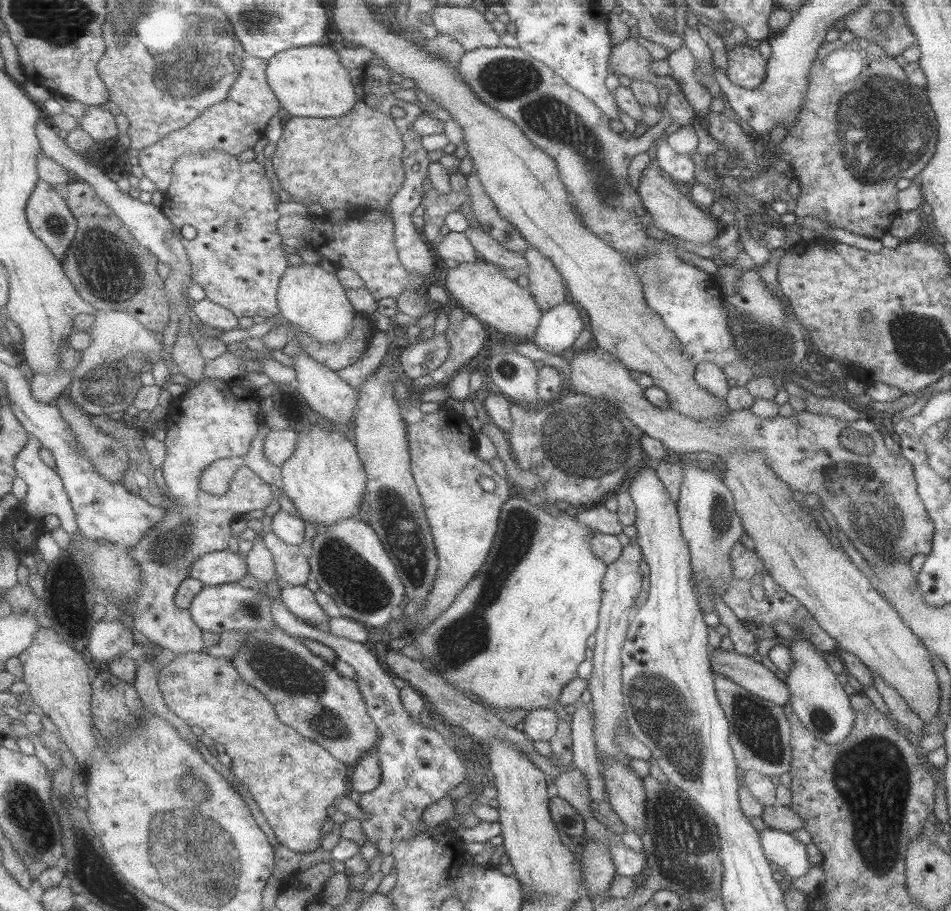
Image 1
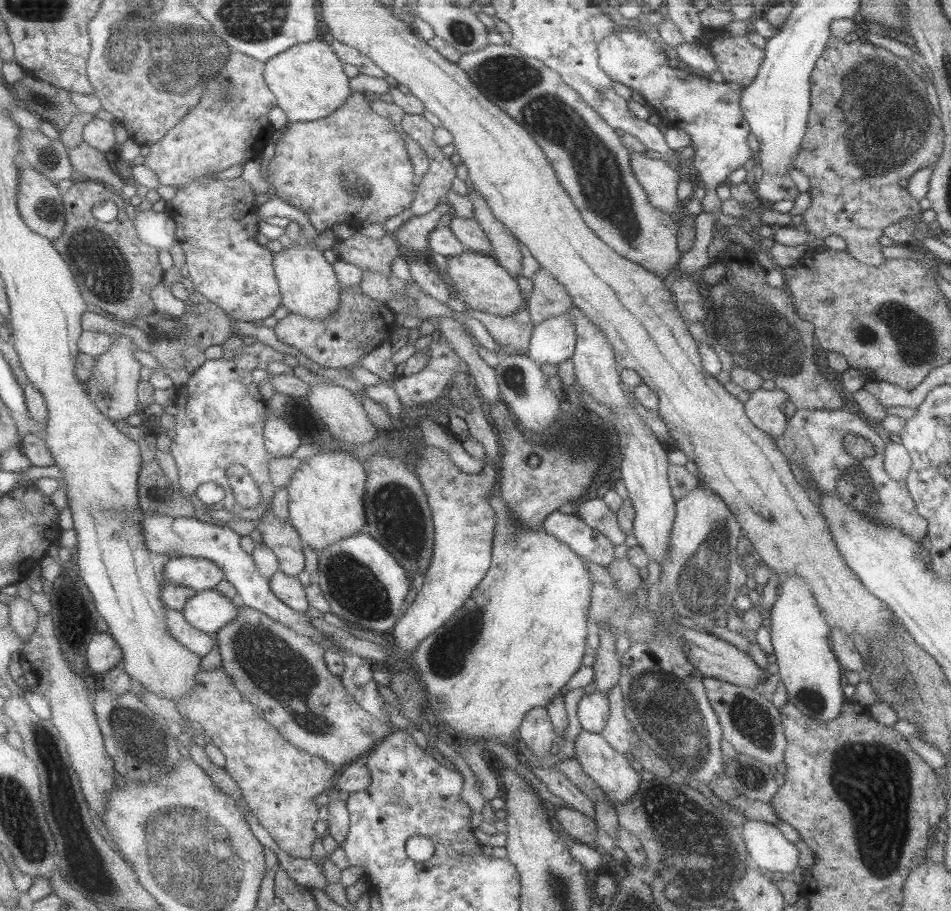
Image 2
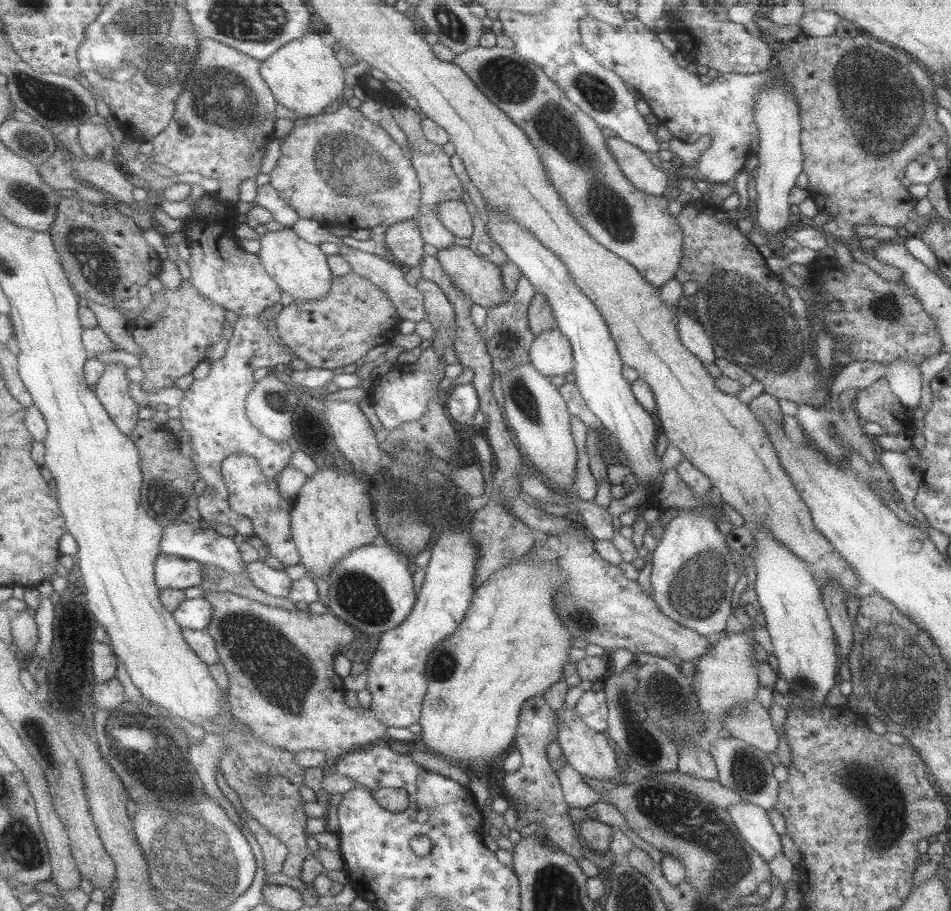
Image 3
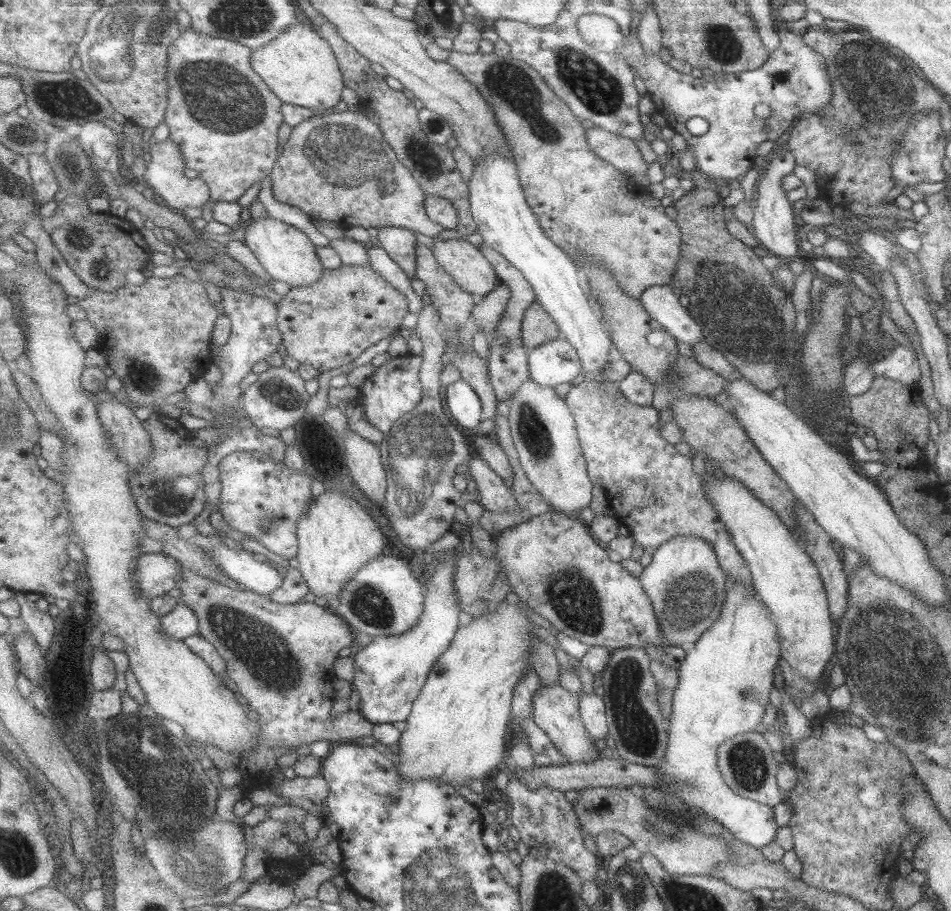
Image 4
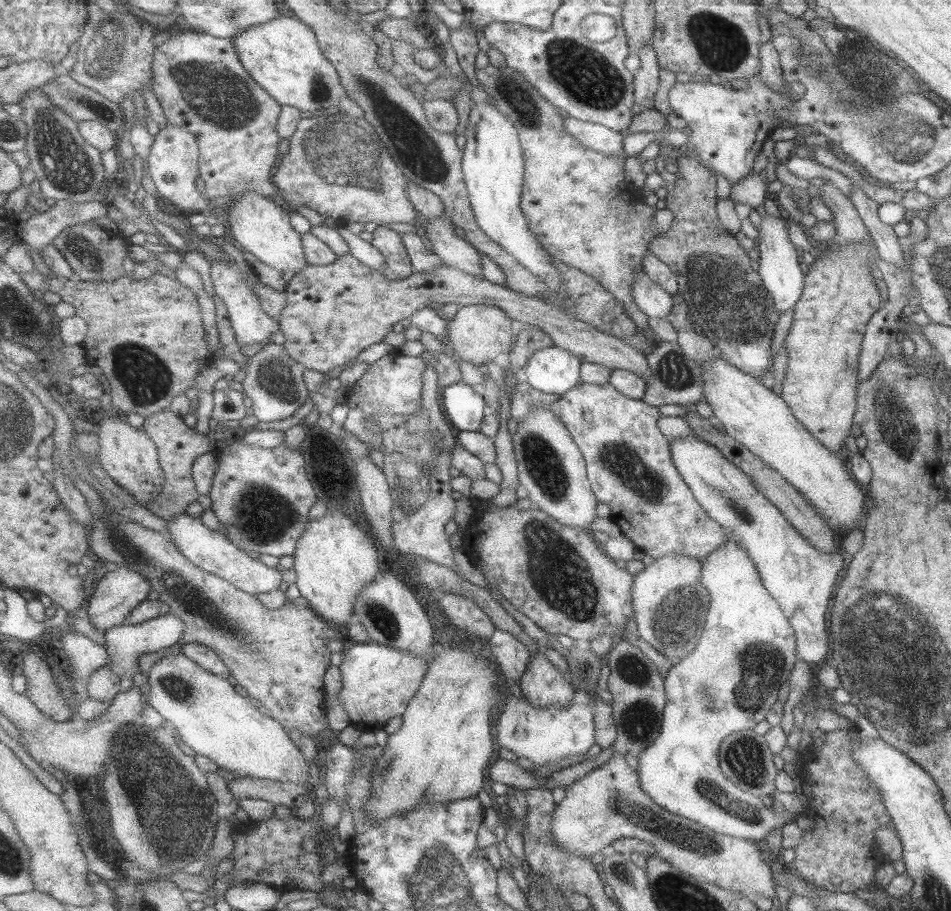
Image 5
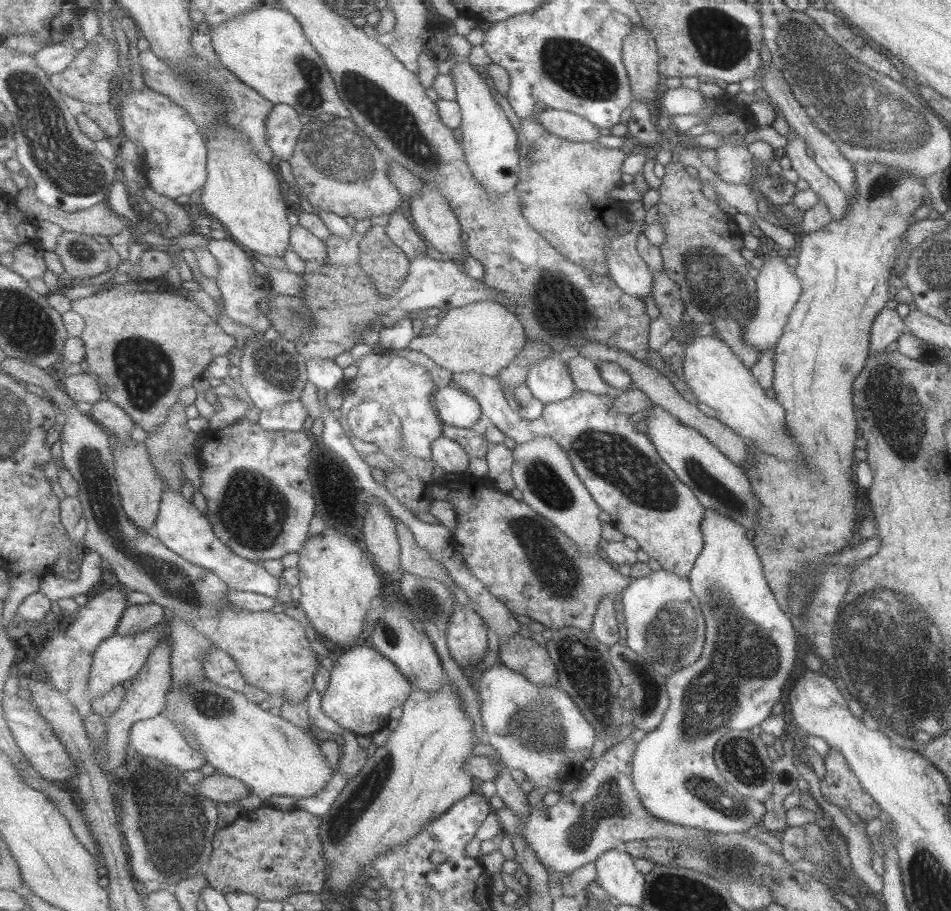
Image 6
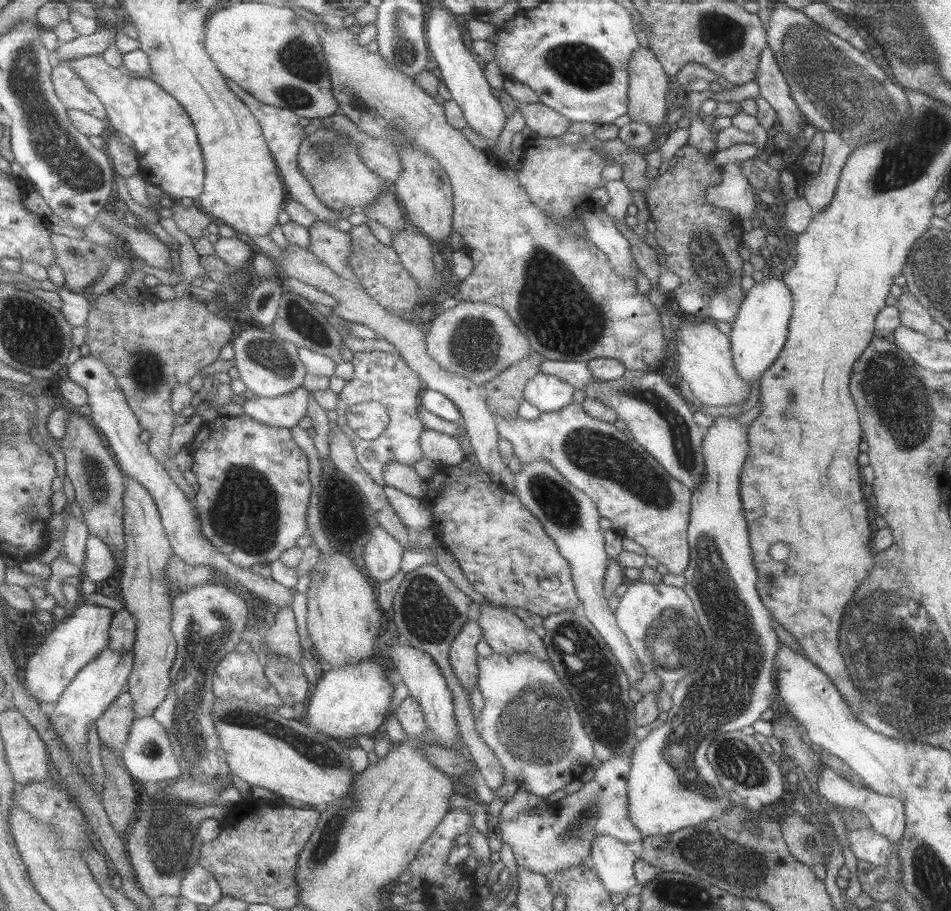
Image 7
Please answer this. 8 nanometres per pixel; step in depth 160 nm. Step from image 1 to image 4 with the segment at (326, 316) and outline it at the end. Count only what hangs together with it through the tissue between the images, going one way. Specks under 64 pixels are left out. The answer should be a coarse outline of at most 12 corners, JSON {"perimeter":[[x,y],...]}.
{"perimeter":[[253,219],[244,241],[274,280],[311,286],[326,269],[305,232]]}

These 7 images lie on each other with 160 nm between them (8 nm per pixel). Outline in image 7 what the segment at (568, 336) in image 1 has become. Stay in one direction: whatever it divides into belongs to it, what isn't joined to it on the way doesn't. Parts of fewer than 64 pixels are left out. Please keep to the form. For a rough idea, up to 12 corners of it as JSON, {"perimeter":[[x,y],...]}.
{"perimeter":[[539,372],[525,398],[541,413],[569,407],[574,386]]}

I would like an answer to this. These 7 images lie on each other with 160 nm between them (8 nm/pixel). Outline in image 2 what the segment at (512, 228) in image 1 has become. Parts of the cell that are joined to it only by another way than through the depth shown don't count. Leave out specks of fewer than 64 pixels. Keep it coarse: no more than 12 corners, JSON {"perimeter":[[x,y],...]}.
{"perimeter":[[477,190],[467,191],[495,258],[517,280],[523,252],[516,236]]}

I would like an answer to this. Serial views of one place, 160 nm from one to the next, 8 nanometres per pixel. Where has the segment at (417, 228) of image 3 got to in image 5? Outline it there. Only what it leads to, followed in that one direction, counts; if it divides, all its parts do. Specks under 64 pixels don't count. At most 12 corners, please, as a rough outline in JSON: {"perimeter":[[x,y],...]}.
{"perimeter":[[387,226],[373,232],[384,254],[386,279],[401,282],[415,274],[401,234]]}

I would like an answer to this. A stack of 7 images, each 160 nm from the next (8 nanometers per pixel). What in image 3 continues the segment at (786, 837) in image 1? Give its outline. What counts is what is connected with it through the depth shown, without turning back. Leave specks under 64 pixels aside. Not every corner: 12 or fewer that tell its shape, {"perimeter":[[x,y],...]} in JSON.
{"perimeter":[[764,808],[725,809],[742,838],[767,862],[782,854]]}

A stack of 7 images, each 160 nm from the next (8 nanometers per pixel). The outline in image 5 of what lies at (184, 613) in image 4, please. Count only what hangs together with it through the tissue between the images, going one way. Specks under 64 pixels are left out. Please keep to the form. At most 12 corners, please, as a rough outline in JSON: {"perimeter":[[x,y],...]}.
{"perimeter":[[167,614],[103,633],[107,666],[140,674],[140,656],[181,642],[187,625]]}

